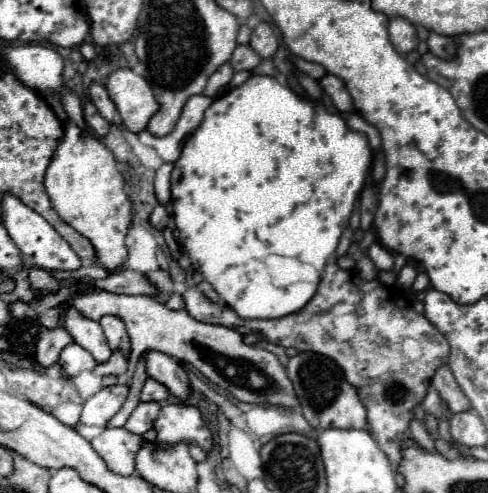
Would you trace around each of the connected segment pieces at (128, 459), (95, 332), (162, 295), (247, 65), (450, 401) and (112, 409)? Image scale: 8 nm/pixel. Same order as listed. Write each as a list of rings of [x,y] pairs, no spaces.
[[[104,428],[104,432],[92,440],[92,448],[114,474],[130,476],[134,472],[134,458],[140,450],[140,440],[140,436],[124,428]]]
[[[68,310],[66,318],[64,318],[64,328],[72,334],[76,344],[86,348],[94,356],[94,360],[98,364],[108,362],[108,358],[112,356],[112,350],[110,350],[98,322],[82,318],[80,312],[76,312],[76,310]]]
[[[152,270],[152,272],[148,272],[148,278],[158,288],[158,298],[166,302],[170,298],[170,294],[172,294],[172,278],[170,278],[170,274],[164,272],[164,270]]]
[[[238,46],[234,50],[234,54],[232,54],[230,64],[232,64],[232,68],[236,72],[240,72],[240,70],[254,70],[260,64],[260,56],[250,46]]]
[[[440,366],[438,368],[438,372],[432,378],[432,386],[438,390],[438,394],[450,406],[452,412],[466,412],[466,410],[472,408],[470,406],[470,400],[464,396],[464,392],[456,384],[452,372],[446,366]]]
[[[114,384],[102,388],[98,394],[94,394],[90,400],[84,402],[80,424],[92,424],[92,426],[106,426],[106,422],[122,408],[122,404],[128,398],[128,386],[126,384]]]

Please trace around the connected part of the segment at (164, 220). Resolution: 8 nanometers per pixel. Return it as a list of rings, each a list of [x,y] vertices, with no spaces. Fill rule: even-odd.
[[[158,204],[158,206],[154,208],[154,212],[152,212],[152,216],[150,216],[150,222],[152,222],[152,226],[158,228],[158,230],[164,230],[164,228],[166,228],[166,224],[168,224],[168,214],[166,214],[166,210],[164,210],[162,204]]]

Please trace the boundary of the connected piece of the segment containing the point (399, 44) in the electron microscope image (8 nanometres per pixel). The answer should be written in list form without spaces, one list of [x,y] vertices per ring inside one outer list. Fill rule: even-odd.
[[[392,18],[390,20],[390,42],[400,54],[408,54],[410,50],[414,50],[418,44],[414,24],[410,24],[404,18]]]

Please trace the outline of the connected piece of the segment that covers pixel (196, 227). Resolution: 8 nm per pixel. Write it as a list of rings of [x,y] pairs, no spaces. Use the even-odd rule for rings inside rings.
[[[260,74],[250,76],[242,86],[232,88],[230,92],[226,92],[220,98],[216,98],[208,106],[202,124],[184,142],[182,154],[174,162],[174,170],[172,170],[172,178],[170,178],[174,220],[176,220],[176,228],[180,232],[184,250],[188,252],[194,270],[198,270],[214,286],[218,296],[228,306],[232,306],[232,310],[236,310],[236,314],[240,314],[242,318],[282,318],[282,316],[288,316],[288,314],[296,312],[296,310],[302,310],[308,304],[308,300],[314,296],[314,292],[316,292],[325,270],[326,260],[328,260],[328,256],[334,254],[344,228],[348,226],[350,214],[354,210],[356,196],[364,188],[364,182],[366,182],[366,176],[368,176],[371,164],[372,150],[370,150],[366,134],[350,130],[346,126],[346,120],[340,114],[330,114],[324,108],[322,102],[300,98],[294,90],[290,90],[288,86],[278,84],[272,76],[260,76]],[[270,256],[282,256],[282,258],[298,260],[300,264],[306,266],[306,270],[304,270],[306,280],[300,278],[296,282],[290,282],[290,284],[286,282],[284,284],[282,278],[274,276],[274,272],[270,268],[270,260],[268,260]]]

